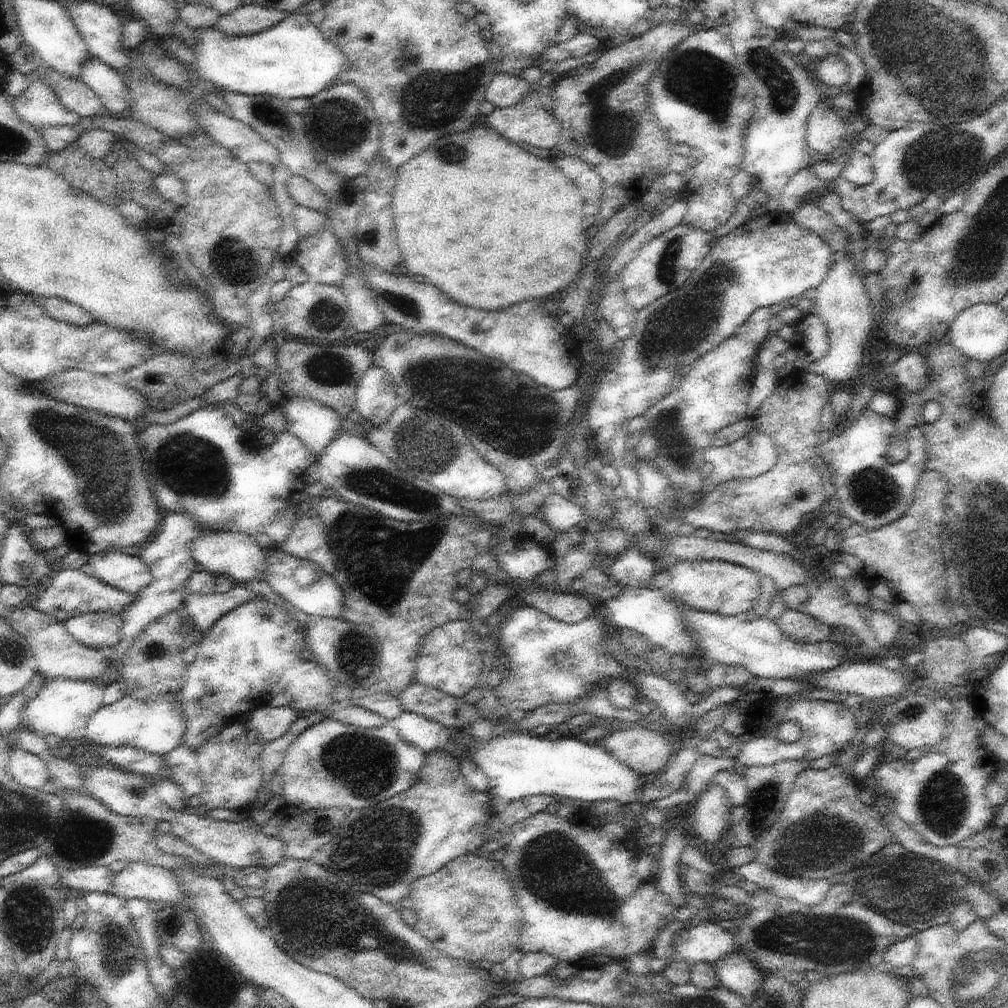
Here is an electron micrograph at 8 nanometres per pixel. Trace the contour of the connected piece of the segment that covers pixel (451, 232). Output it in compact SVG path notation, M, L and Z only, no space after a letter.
M476 124L468 130L444 135L434 144L430 144L426 150L414 156L412 160L402 164L398 168L398 180L393 195L393 217L398 246L403 254L403 267L410 273L421 274L424 278L428 278L438 290L442 290L458 304L498 312L502 308L510 308L512 304L520 304L532 298L546 301L546 298L550 298L552 294L573 285L581 275L580 270L586 266L590 243L583 224L585 206L574 181L554 164L552 158L542 159L528 153L520 145L510 142L487 124L482 126Z

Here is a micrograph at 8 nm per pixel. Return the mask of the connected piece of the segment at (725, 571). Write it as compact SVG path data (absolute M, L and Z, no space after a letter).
M680 559L668 569L671 574L668 587L675 598L682 600L686 606L702 612L728 616L745 615L752 608L756 608L762 592L761 574L726 561Z

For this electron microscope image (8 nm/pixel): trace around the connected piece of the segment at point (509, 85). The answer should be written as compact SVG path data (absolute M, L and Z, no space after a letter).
M498 73L494 75L490 86L486 89L485 100L492 102L496 108L508 108L529 95L532 88L534 86L522 77Z

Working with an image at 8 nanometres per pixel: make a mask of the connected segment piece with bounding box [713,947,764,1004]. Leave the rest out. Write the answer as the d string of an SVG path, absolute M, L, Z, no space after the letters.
M740 947L726 958L714 962L713 967L721 984L740 994L746 1004L750 1004L750 1000L754 1000L762 990L764 973Z

